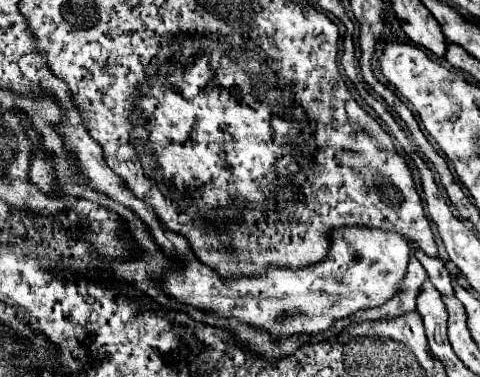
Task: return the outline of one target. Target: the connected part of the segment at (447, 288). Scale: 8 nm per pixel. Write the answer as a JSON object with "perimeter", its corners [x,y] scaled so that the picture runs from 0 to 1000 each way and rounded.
{"perimeter":[[[871,666],[867,671],[871,692],[879,698],[879,708],[888,714],[892,735],[896,735],[896,751],[921,777],[921,782],[946,782],[946,761],[942,761],[942,745],[938,745],[938,724],[929,719],[925,698],[917,687],[904,687],[904,682],[892,682],[888,671]]]}

